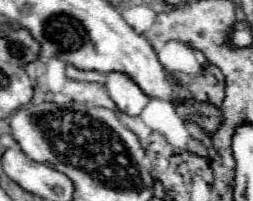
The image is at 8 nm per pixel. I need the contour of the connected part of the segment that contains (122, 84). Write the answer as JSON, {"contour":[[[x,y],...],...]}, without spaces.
{"contour":[[[109,72],[105,88],[117,108],[129,116],[141,114],[149,102],[149,96],[123,72]]]}

